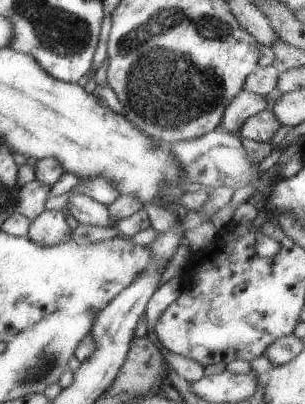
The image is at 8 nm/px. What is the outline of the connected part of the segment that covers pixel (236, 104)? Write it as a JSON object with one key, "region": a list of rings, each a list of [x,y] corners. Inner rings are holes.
{"region":[[[242,89],[230,101],[230,104],[227,104],[219,129],[238,134],[240,125],[248,117],[262,112],[269,106],[270,104],[265,95]]]}

